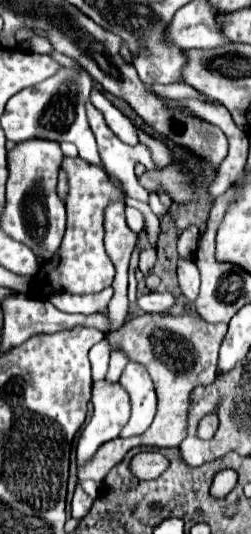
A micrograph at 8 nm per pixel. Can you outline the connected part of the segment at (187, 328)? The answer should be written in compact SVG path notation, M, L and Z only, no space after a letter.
M142 314L138 316L138 324L124 324L118 332L106 336L110 346L120 346L130 360L136 360L148 368L148 374L152 376L158 394L158 412L152 426L142 436L116 438L100 446L96 454L88 460L88 464L78 468L80 480L102 482L108 470L116 466L126 456L126 452L136 446L176 446L176 438L170 438L170 432L186 432L192 390L196 386L208 386L214 382L218 350L226 336L226 328L226 324L208 324L202 318L188 314Z

